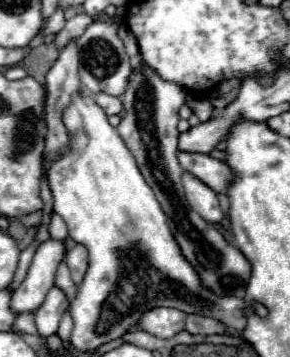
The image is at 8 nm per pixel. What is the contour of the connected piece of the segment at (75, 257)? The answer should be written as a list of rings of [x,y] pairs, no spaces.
[[[75,245],[71,251],[67,251],[67,265],[71,271],[71,279],[75,285],[81,285],[83,275],[87,271],[87,251],[83,245]]]

